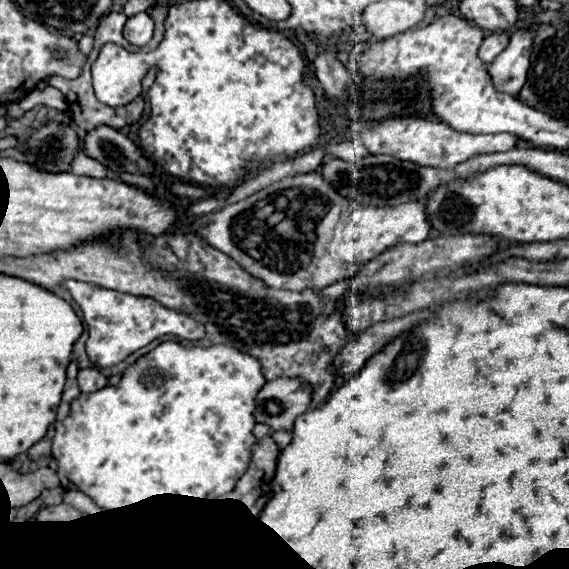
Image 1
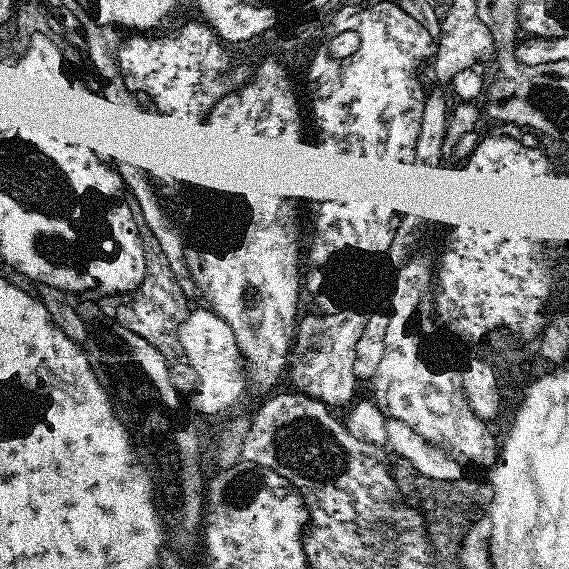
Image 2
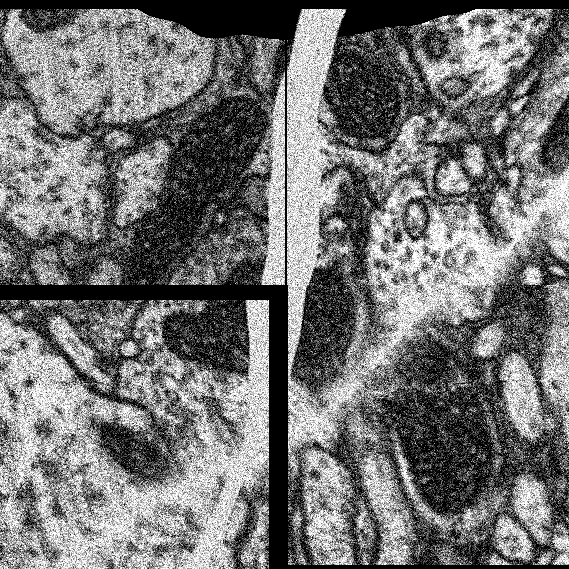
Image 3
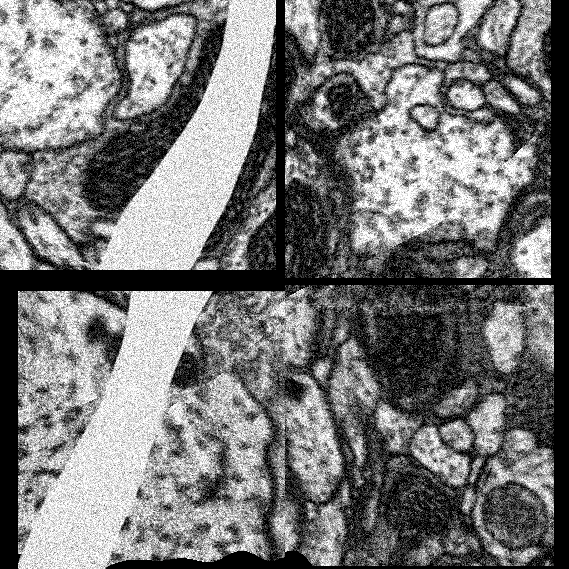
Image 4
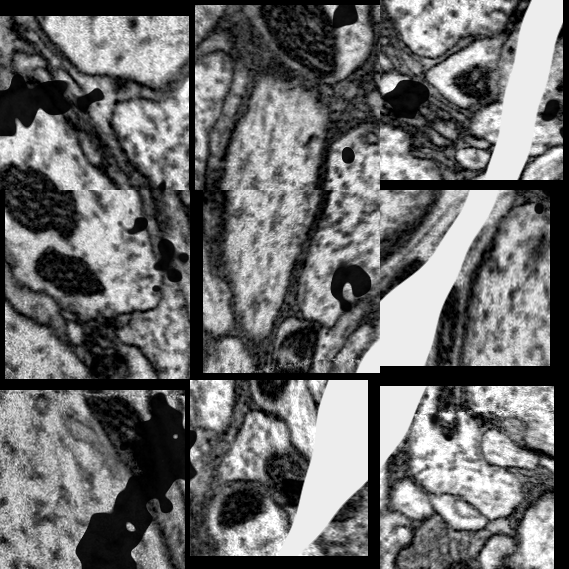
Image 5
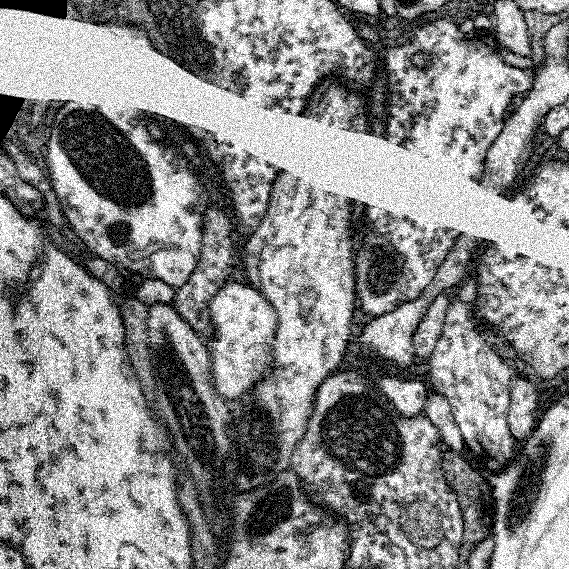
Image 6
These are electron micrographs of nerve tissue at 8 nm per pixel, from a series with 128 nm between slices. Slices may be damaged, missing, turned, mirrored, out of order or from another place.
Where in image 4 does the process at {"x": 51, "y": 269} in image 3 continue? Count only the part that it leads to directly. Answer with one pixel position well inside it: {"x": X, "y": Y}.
{"x": 12, "y": 171}

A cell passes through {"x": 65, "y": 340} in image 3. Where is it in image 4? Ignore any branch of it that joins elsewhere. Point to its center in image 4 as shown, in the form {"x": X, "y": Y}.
{"x": 44, "y": 237}

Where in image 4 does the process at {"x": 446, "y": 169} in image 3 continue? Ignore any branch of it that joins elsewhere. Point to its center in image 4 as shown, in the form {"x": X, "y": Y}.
{"x": 465, "y": 95}

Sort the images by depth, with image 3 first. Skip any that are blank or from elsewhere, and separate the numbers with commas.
3, 4, 1, 5, 2, 6

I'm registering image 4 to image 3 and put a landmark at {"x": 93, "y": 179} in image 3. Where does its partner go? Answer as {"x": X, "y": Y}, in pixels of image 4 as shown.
{"x": 90, "y": 64}

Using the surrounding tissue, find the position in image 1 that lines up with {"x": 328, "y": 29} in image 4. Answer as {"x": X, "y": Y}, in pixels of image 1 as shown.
{"x": 63, "y": 176}

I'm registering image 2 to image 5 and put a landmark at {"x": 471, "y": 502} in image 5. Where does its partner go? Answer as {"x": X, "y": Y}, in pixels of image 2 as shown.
{"x": 451, "y": 455}

